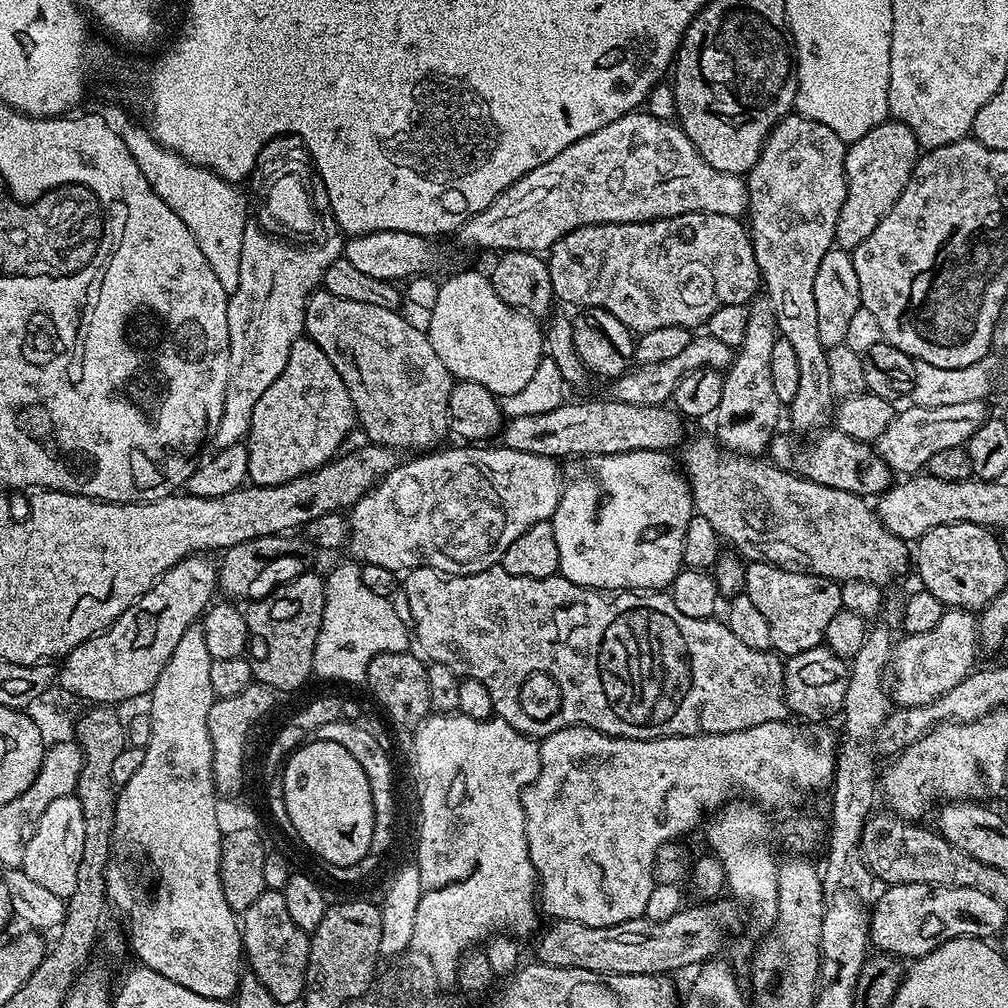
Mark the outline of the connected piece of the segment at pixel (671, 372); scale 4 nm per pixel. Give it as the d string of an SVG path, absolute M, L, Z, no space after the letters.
M707 334L699 335L693 335L690 346L686 346L686 350L682 350L682 354L676 355L675 358L666 358L666 362L657 364L636 366L625 372L624 375L615 377L611 381L611 399L618 402L630 402L634 406L667 405L676 395L678 382L682 382L682 378L686 378L686 374L703 368L727 370L732 365L734 349L723 342L718 342L718 338Z

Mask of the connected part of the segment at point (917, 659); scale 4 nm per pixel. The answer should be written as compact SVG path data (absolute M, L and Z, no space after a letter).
M948 608L934 630L926 630L926 634L905 635L903 639L894 648L895 703L905 708L928 705L952 690L973 669L978 653L978 620L971 611Z

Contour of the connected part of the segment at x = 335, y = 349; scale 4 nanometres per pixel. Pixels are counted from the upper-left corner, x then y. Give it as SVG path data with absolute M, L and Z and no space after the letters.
M317 290L309 296L306 302L304 332L307 339L313 340L322 350L322 354L326 354L330 358L334 370L338 370L338 374L352 399L359 427L361 429L364 427L364 432L368 435L367 439L373 444L381 444L383 448L399 450L401 453L403 453L402 451L408 452L404 454L424 454L437 446L443 445L445 443L445 441L443 442L444 435L446 437L449 435L448 407L450 406L450 390L454 383L454 377L450 374L450 370L446 370L446 366L442 366L442 358L438 358L438 354L434 354L434 346L430 346L427 331L423 327L415 328L406 317L399 316L400 314L394 308L374 306L370 302L350 302L350 298L338 298L329 292Z

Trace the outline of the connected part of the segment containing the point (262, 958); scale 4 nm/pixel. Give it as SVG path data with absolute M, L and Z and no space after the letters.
M266 890L258 898L258 902L254 902L254 906L250 906L242 914L242 952L246 957L246 964L250 967L251 975L258 978L258 982L262 982L262 986L266 986L266 990L270 990L270 994L276 999L277 1005L284 1006L284 1004L292 1004L301 999L304 994L304 979L306 978L306 966L308 965L308 942L310 936L309 933L304 932L296 925L294 918L290 918L290 910L286 910L286 898L284 897L283 891L280 890Z

